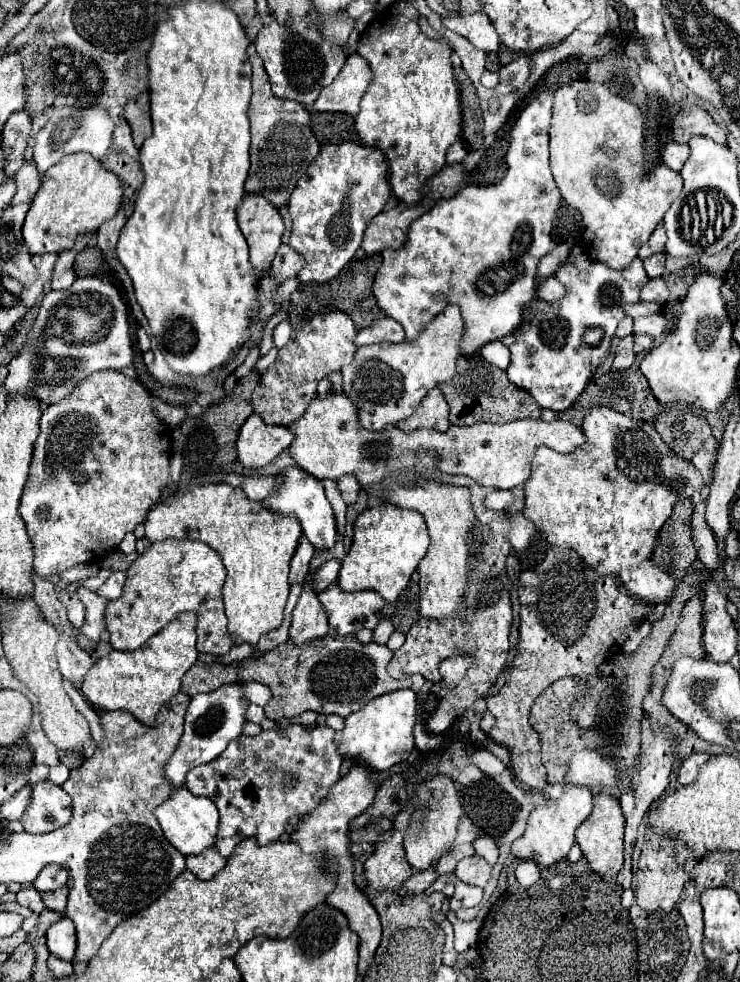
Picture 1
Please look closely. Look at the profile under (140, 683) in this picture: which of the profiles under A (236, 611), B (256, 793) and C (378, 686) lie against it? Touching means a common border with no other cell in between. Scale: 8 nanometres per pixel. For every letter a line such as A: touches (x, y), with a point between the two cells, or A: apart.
A: apart
B: apart
C: touches (185, 673)

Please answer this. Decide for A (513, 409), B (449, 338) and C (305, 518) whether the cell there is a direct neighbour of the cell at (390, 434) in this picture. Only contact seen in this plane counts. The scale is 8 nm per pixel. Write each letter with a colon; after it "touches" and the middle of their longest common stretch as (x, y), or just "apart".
A: touches (495, 422)
B: touches (359, 418)
C: touches (309, 473)

